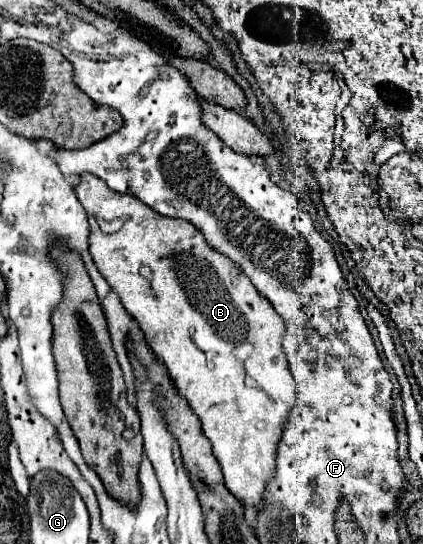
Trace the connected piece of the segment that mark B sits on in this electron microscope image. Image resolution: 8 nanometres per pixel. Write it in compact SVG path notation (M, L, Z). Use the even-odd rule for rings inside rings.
M85 173L81 175L81 183L75 187L75 193L79 197L79 201L83 203L83 207L89 213L89 225L91 225L91 233L89 233L89 251L91 257L99 269L99 273L105 277L105 281L111 285L111 289L119 295L123 307L127 309L127 313L139 323L147 345L151 347L151 351L155 353L155 357L167 367L167 373L173 381L173 385L177 387L179 395L189 403L191 411L199 417L201 421L201 431L203 435L209 439L211 447L213 447L213 455L217 457L223 477L225 477L225 487L249 509L253 509L255 513L261 513L265 509L265 489L267 483L271 481L273 473L275 473L275 453L277 447L283 439L283 425L289 421L291 409L297 403L297 385L293 379L293 373L289 369L289 361L287 361L287 353L283 353L283 337L287 333L287 325L283 325L283 319L279 317L279 313L275 313L275 309L271 309L271 303L267 299L263 299L263 295L255 289L255 285L251 285L249 277L239 269L239 265L235 265L229 257L221 257L221 253L217 249L211 249L211 245L207 245L207 239L203 237L203 233L199 233L199 229L195 229L195 225L191 225L189 221L183 221L179 217L165 217L161 213L155 213L155 209L149 209L147 205L143 205L143 201L139 201L137 197L129 195L129 193L115 193L113 189L107 189L107 185L103 185L103 181L99 181L99 177ZM125 217L127 221L123 223L123 227L115 233L105 233L101 227L101 221L113 221ZM141 265L149 265L153 269L153 279L147 281L139 275L139 267ZM193 339L211 339L211 363L207 361L207 355L203 349L197 347L197 343Z

